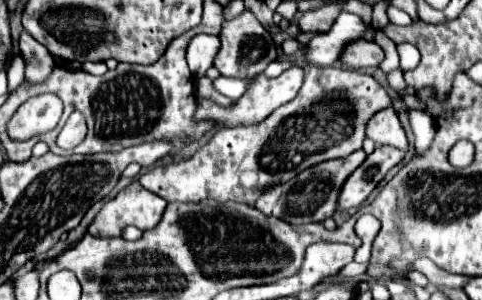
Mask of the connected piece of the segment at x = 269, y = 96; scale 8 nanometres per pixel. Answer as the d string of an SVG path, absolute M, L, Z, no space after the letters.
M297 67L285 71L283 75L279 75L279 77L275 77L275 79L265 77L265 75L259 75L259 77L255 77L255 79L249 83L247 91L245 91L237 101L233 101L229 107L221 107L221 105L217 105L217 103L211 101L211 99L197 97L197 113L195 113L195 117L197 117L197 119L209 119L209 121L213 121L213 123L219 125L219 127L255 125L255 123L263 121L265 117L269 117L277 107L289 103L289 101L297 95L297 91L299 91L299 87L301 87L301 81L303 81L303 69L297 69Z

